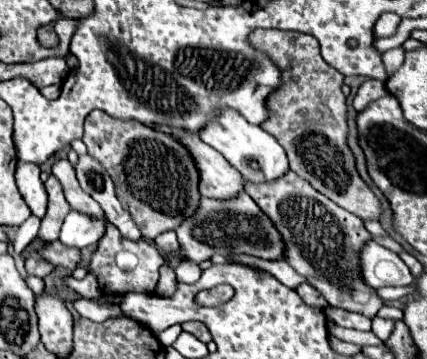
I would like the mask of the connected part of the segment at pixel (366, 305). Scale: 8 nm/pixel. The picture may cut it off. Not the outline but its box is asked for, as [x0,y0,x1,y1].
[244,171,382,319]

